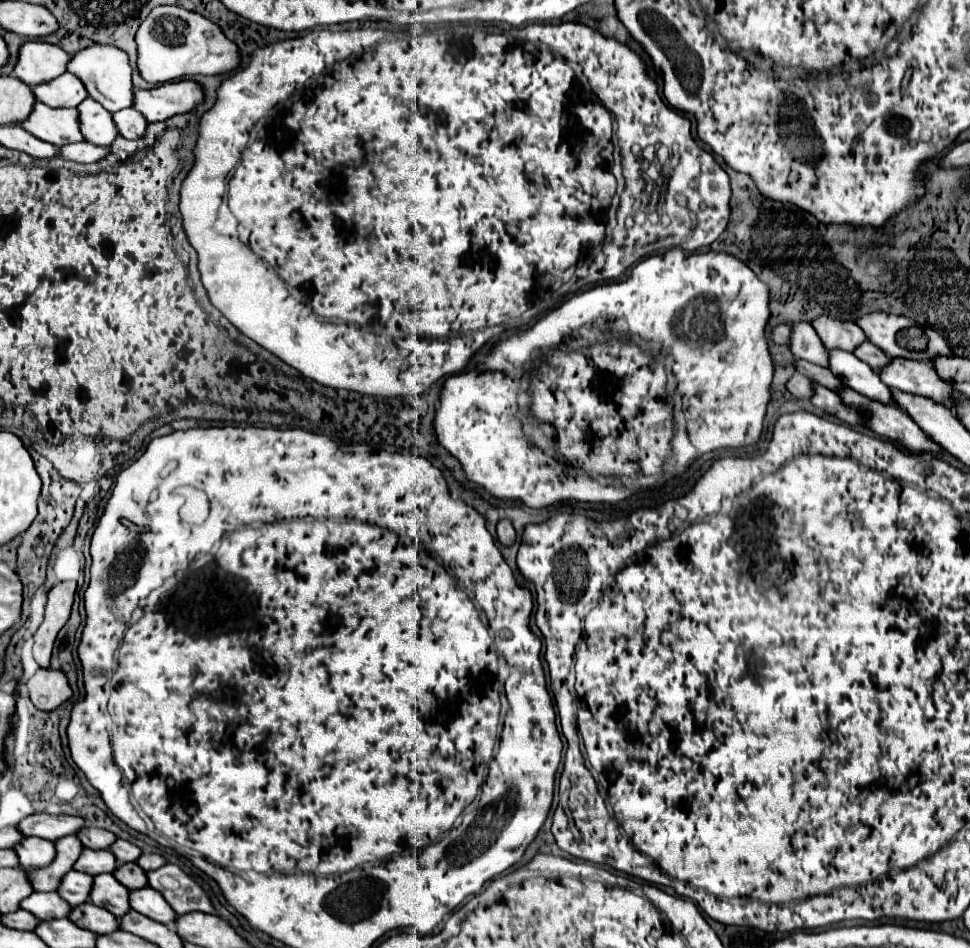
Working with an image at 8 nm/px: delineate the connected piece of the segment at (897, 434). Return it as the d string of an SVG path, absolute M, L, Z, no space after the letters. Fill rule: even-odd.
M842 389L838 391L840 397L844 397L844 403L854 405L862 409L868 415L866 427L874 431L880 437L904 443L904 447L912 453L928 451L928 453L942 453L940 445L936 445L918 425L916 421L900 411L894 405L880 405L878 401L868 401L866 397L860 397L854 389Z

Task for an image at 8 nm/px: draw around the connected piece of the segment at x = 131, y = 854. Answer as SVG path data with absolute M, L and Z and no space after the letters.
M118 839L110 849L112 849L112 853L116 855L116 859L120 861L120 865L122 865L122 863L134 863L134 861L138 861L140 855L142 855L142 849L140 849L140 847L136 847L134 843L128 843L128 841L124 841L124 839Z

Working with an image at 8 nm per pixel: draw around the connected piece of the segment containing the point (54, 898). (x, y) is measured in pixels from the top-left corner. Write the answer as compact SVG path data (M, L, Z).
M32 893L32 897L26 897L20 905L30 913L36 913L42 921L68 917L72 911L72 905L58 893Z

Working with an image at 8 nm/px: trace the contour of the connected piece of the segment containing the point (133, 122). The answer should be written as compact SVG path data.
M132 107L122 109L118 113L112 113L112 119L116 121L116 125L120 129L120 135L124 139L140 139L146 133L146 127L148 127L146 117Z

